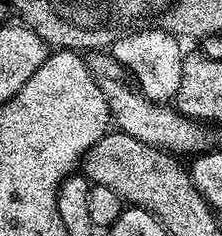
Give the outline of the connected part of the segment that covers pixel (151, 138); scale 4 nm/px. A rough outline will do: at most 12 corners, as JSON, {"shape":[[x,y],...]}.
{"shape":[[91,52],[91,74],[114,125],[150,146],[204,149],[202,129],[132,89],[110,53]]}

